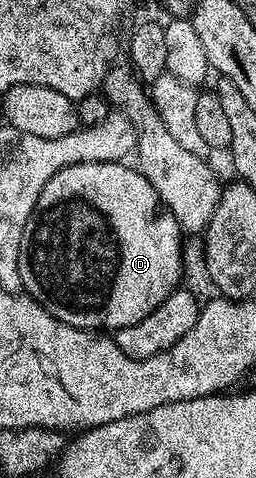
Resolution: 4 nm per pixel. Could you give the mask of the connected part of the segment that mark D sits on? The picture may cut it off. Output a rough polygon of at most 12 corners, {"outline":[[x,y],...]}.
{"outline":[[75,163],[22,229],[20,286],[115,333],[181,286],[135,166]]}

